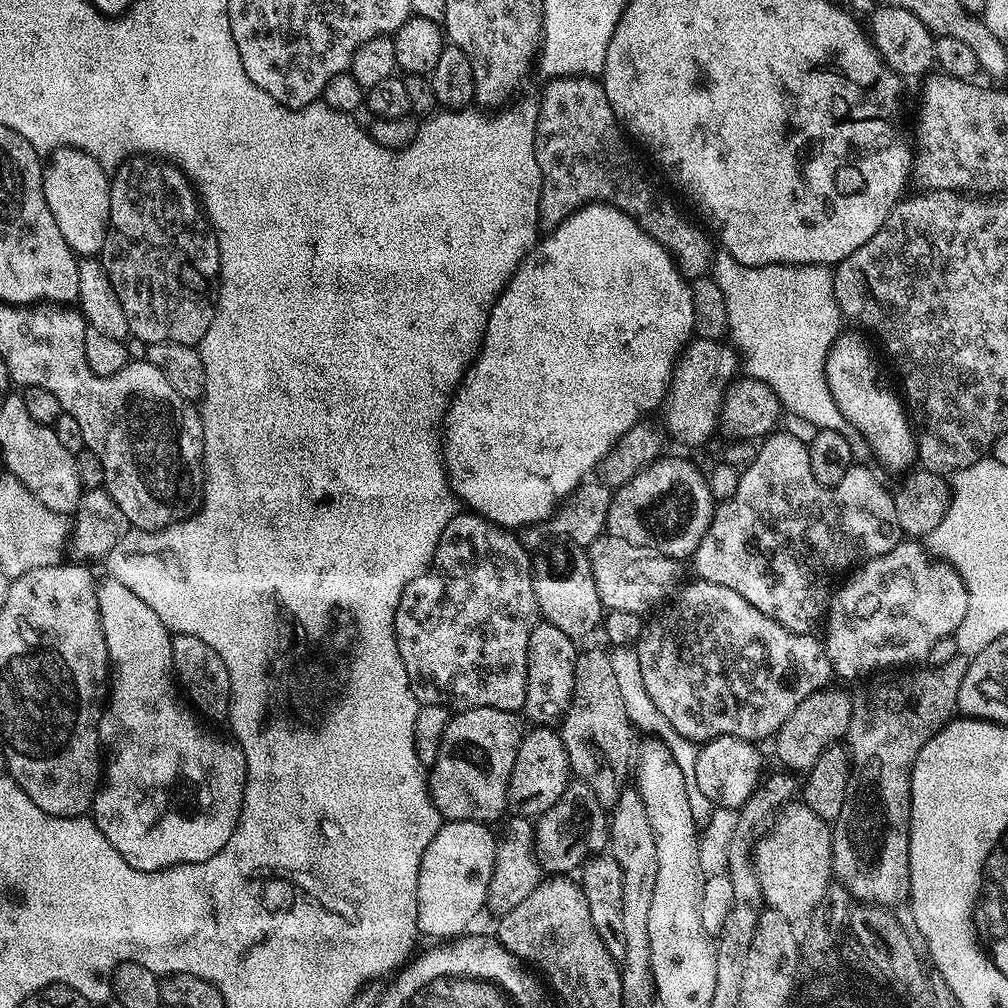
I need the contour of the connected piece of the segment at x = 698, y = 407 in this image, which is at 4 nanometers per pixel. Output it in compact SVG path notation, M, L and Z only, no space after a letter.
M693 339L688 347L680 353L680 359L673 371L672 382L666 397L666 409L668 408L668 426L672 430L672 436L680 444L704 444L720 428L720 411L724 406L726 392L737 379L741 371L742 360L737 349L731 343L718 340Z

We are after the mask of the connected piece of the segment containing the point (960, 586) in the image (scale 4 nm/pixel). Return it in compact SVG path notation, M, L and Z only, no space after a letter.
M901 542L888 553L864 561L844 582L841 588L839 585L835 589L829 603L826 613L828 637L822 640L833 673L844 680L852 680L855 676L867 677L872 674L867 672L875 668L892 670L897 666L915 665L920 662L915 660L931 654L932 647L939 640L955 634L962 618L966 618L968 591L962 578L943 560L937 560L920 542Z

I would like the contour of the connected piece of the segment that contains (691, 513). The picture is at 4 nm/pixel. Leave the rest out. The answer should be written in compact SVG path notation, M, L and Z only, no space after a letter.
M667 456L657 460L646 470L639 472L630 482L626 482L621 488L613 491L606 532L649 553L660 553L683 561L684 556L691 557L702 542L712 521L714 501L704 472L700 473L688 460Z

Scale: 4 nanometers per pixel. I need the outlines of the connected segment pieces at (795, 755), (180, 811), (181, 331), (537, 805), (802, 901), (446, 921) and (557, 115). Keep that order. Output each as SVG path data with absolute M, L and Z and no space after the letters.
M832 687L819 688L814 694L802 698L802 702L794 706L790 718L786 718L786 722L782 722L782 726L774 733L776 756L784 763L781 765L785 769L812 768L814 762L818 762L818 758L826 749L847 737L852 713L852 698L847 691L844 693L842 689Z
M104 578L104 581L101 579L97 583L96 597L100 611L100 625L104 631L104 641L108 647L110 691L106 696L106 707L100 714L100 742L106 753L106 763L102 768L102 783L96 790L95 798L92 799L90 819L98 826L98 830L102 830L106 842L110 842L110 846L114 846L114 850L118 850L118 854L122 854L122 858L126 858L126 862L130 866L134 866L134 870L160 872L163 868L173 868L175 864L206 862L206 858L214 858L214 854L218 854L218 850L222 850L222 846L226 846L226 842L230 842L230 834L234 834L236 829L244 801L246 778L248 777L244 752L240 749L239 744L231 739L228 739L229 741L219 740L218 737L211 736L203 728L205 725L187 707L184 709L180 705L180 700L176 697L178 688L174 683L172 673L172 636L168 627L158 618L158 614L154 614L154 610L150 610L150 606L146 606L146 602L142 602L142 598L138 598L138 594L134 594L134 590L122 586L122 582L111 578Z
M133 154L111 173L108 193L108 233L98 259L110 278L110 286L114 286L114 294L118 294L118 302L122 302L129 333L144 346L154 342L199 345L206 330L210 330L210 322L214 322L220 251L216 231L208 221L208 213L193 181L167 159L152 154Z
M532 726L521 735L520 747L516 750L514 766L510 778L506 781L508 788L508 804L511 811L518 816L538 818L558 798L562 798L562 790L566 790L570 779L568 755L559 731L552 726Z
M793 802L785 805L779 813L772 831L757 841L754 859L757 863L760 889L763 892L765 905L791 915L791 917L805 916L810 909L825 903L830 882L832 883L834 873L833 866L833 840L831 825L824 819L814 814L803 802Z
M450 820L441 823L438 834L426 846L426 854L422 854L420 873L418 874L418 926L423 935L444 936L440 938L456 938L467 933L472 919L481 911L485 911L488 903L488 887L490 874L494 874L494 854L497 837L488 829L487 823L479 820Z
M563 76L554 78L544 88L544 97L538 100L536 113L536 157L540 167L540 223L545 229L551 230L572 212L576 212L584 205L593 202L610 204L613 208L620 208L631 216L640 229L650 238L661 244L672 259L676 261L676 268L684 275L685 280L691 282L699 276L709 275L714 259L714 244L704 237L700 228L695 228L688 220L683 220L676 213L672 204L667 204L658 193L652 189L652 184L644 180L638 165L632 161L628 148L624 145L625 133L616 123L616 116L612 112L610 102L604 93L603 83L584 76Z

